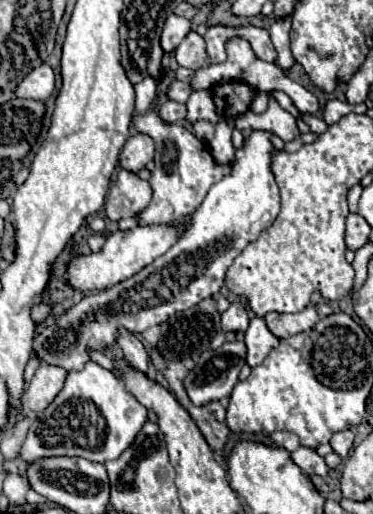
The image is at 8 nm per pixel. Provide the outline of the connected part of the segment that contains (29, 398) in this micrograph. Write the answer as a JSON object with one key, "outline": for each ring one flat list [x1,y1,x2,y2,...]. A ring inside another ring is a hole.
{"outline":[[40,365,32,377,32,383,24,395,24,401,32,411,44,411,54,397,62,391,68,371,54,365]]}

